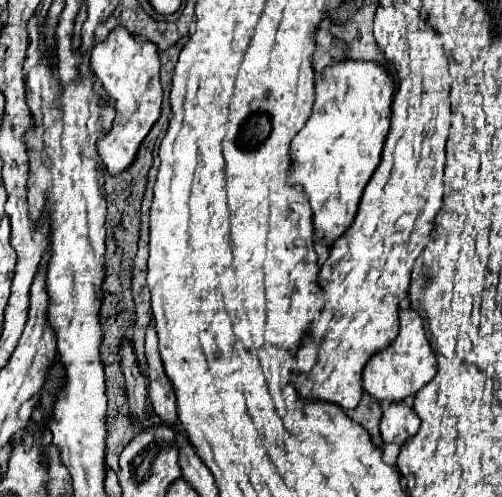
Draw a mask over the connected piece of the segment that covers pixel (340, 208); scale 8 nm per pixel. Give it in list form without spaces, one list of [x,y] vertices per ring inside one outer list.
[[[341,61],[341,63],[335,63],[331,67],[327,67],[323,71],[323,79],[315,83],[315,103],[313,103],[313,111],[305,123],[305,127],[293,137],[291,141],[291,161],[293,161],[293,167],[289,171],[289,177],[287,177],[287,183],[293,185],[293,187],[301,187],[303,193],[307,195],[309,199],[309,205],[313,209],[313,227],[317,233],[321,233],[321,243],[323,245],[333,245],[349,227],[351,223],[355,221],[355,215],[359,211],[359,201],[361,201],[361,193],[365,189],[365,185],[369,183],[369,179],[373,177],[375,169],[379,167],[381,163],[381,153],[383,153],[383,145],[385,145],[385,139],[389,135],[389,129],[391,129],[391,101],[393,101],[393,91],[395,91],[395,85],[393,85],[393,79],[391,75],[387,73],[385,67],[377,65],[377,63],[371,63],[371,61]]]

